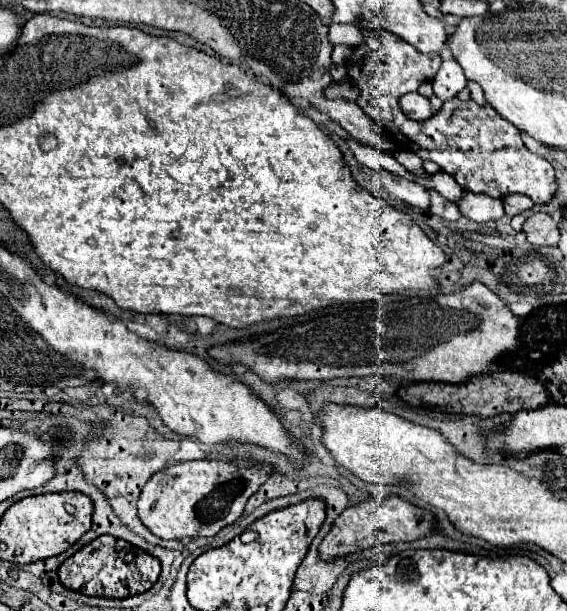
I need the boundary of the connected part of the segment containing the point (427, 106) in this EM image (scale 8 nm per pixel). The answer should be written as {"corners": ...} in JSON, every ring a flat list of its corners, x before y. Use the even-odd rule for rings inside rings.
{"corners":[[413,91,413,93,405,93,401,99,399,99,399,105,403,109,403,113,409,117,409,119,415,119,415,121,425,121,433,115,431,111,431,103,427,97,423,97,421,93]]}

